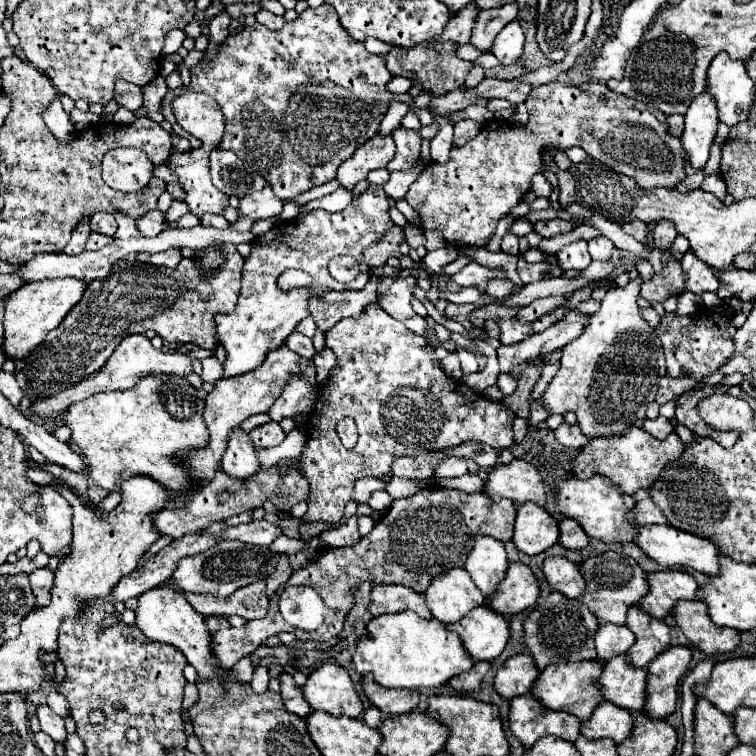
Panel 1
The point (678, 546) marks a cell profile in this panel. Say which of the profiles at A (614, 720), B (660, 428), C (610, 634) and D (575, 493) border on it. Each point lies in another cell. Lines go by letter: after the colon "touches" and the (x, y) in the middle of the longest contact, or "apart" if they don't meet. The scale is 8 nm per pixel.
A: apart
B: apart
C: apart
D: touches (637, 533)

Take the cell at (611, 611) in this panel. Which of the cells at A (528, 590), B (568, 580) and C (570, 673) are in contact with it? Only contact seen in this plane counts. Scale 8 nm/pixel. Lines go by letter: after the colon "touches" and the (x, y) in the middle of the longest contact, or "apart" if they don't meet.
A: apart
B: touches (583, 579)
C: apart

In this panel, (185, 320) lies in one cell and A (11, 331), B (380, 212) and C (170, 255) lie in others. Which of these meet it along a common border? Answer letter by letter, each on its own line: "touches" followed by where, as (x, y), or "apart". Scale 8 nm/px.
A: touches (61, 320)
B: touches (235, 304)
C: touches (160, 265)

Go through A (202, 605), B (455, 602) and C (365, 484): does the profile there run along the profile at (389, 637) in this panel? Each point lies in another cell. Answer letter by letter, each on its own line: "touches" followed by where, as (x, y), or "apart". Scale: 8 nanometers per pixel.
A: apart
B: touches (439, 620)
C: apart

